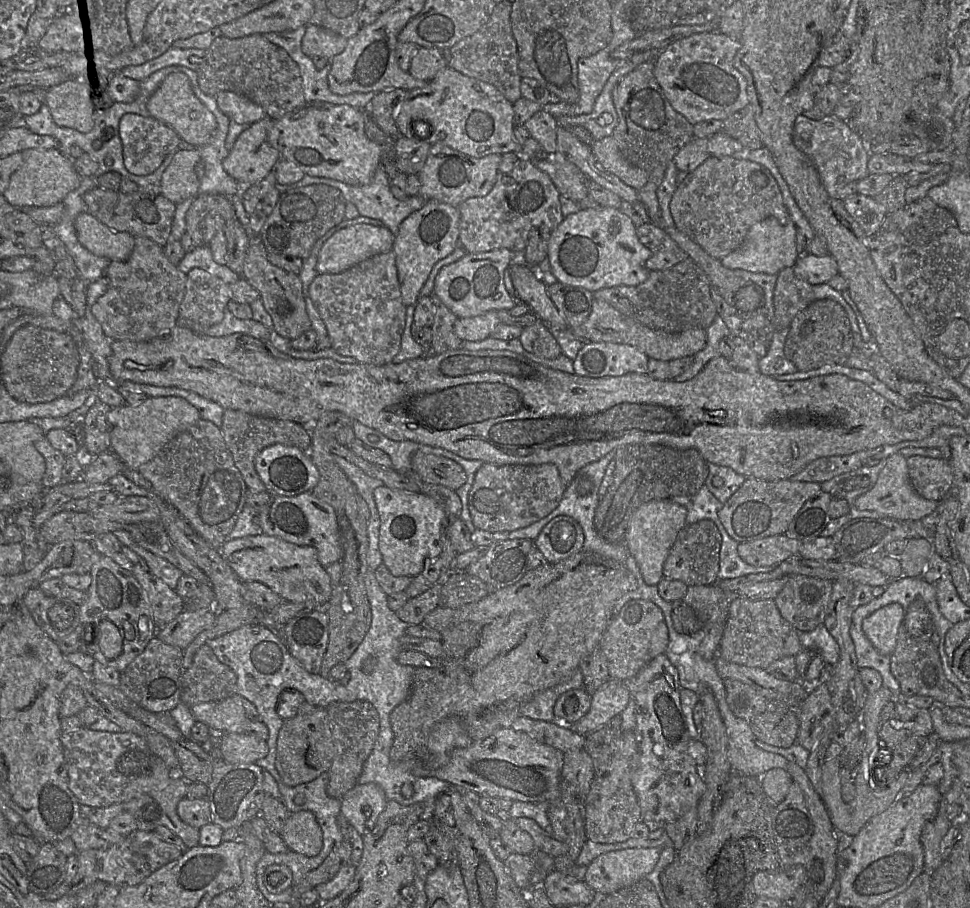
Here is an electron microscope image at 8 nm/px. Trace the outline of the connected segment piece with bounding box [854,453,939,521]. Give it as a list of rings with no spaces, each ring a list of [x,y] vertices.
[[[894,453],[885,460],[885,466],[880,471],[877,481],[869,491],[855,500],[855,508],[875,511],[881,517],[897,521],[921,520],[937,509],[939,502],[922,497],[912,486],[909,478],[907,459],[904,456],[900,453]]]

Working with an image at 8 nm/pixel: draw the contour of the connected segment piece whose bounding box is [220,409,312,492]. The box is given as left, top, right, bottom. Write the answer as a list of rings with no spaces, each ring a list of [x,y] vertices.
[[[225,409],[220,430],[233,456],[235,465],[244,478],[248,490],[252,492],[263,492],[267,491],[267,488],[255,469],[255,458],[257,454],[264,448],[277,443],[296,446],[305,452],[309,452],[312,445],[310,427],[310,425],[302,425],[289,420],[265,418],[238,410]]]

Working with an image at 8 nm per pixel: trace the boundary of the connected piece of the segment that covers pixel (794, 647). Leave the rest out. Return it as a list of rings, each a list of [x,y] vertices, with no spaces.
[[[732,599],[720,643],[720,657],[732,663],[766,669],[782,657],[795,657],[802,649],[800,632],[781,616],[774,599]]]

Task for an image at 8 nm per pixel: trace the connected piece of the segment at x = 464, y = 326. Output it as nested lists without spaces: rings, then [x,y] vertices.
[[[489,310],[478,316],[458,318],[454,331],[463,341],[481,341],[490,337],[500,324],[498,310]]]

